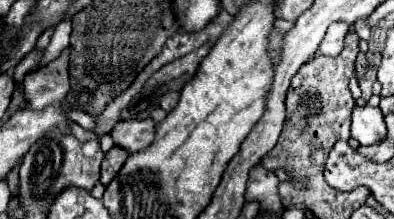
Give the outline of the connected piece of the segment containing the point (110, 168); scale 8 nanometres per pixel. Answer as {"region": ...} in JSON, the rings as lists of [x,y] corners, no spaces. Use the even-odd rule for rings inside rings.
{"region":[[[114,145],[108,153],[106,153],[106,157],[104,157],[104,161],[102,161],[102,175],[100,175],[100,183],[102,185],[108,185],[112,179],[114,179],[114,175],[120,171],[120,167],[124,165],[124,161],[128,159],[128,151],[126,149],[122,149],[122,147],[118,147],[118,145]]]}

